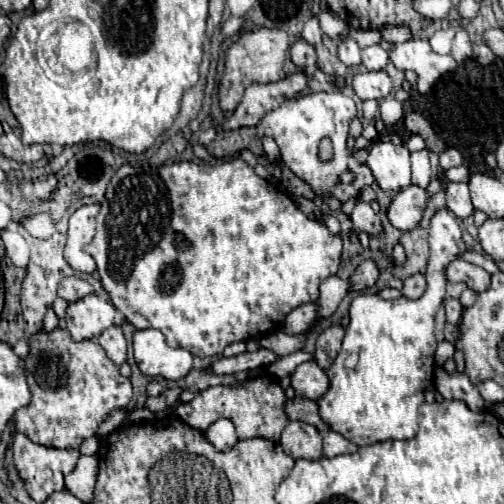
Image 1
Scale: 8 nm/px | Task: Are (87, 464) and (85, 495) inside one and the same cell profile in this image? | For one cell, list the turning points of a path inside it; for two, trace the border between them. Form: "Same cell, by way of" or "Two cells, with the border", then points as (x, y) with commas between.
Same cell, by way of (83, 480)

